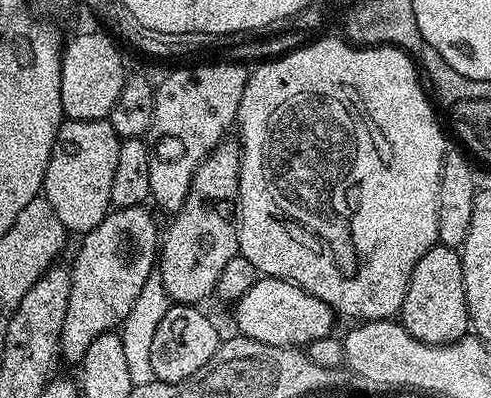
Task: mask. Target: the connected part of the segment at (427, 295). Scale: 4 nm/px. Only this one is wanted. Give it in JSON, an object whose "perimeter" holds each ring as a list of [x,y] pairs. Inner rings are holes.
{"perimeter":[[[436,243],[432,249],[425,251],[425,255],[421,255],[405,291],[401,324],[409,336],[427,345],[448,345],[468,336],[463,258],[456,250]]]}

